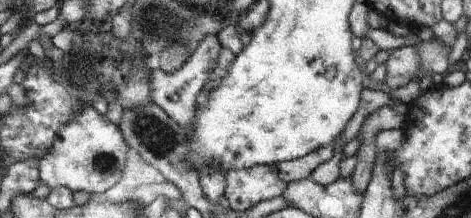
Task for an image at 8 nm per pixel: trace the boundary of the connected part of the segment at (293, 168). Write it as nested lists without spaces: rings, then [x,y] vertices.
[[[334,145],[319,148],[316,152],[311,152],[302,158],[292,161],[278,162],[275,167],[278,169],[278,176],[286,182],[286,184],[302,179],[308,179],[318,168],[319,164],[328,162],[334,156]]]

